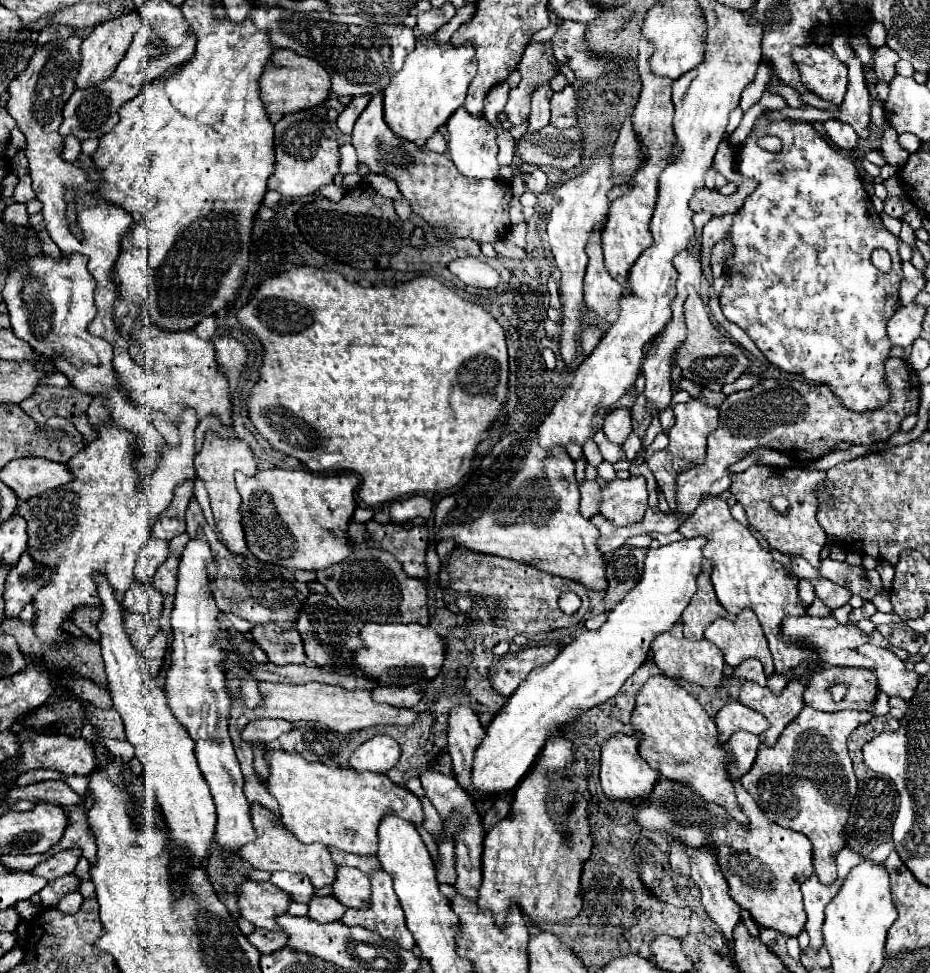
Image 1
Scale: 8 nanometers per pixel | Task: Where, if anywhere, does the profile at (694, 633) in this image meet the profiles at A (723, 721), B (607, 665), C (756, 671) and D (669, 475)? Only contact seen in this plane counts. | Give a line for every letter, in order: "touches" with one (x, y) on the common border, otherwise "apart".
A: apart
B: touches (695, 591)
C: apart
D: apart

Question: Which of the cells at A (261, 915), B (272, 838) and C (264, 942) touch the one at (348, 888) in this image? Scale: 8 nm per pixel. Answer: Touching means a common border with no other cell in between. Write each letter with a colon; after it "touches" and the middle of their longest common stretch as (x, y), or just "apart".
A: apart
B: touches (335, 876)
C: apart

